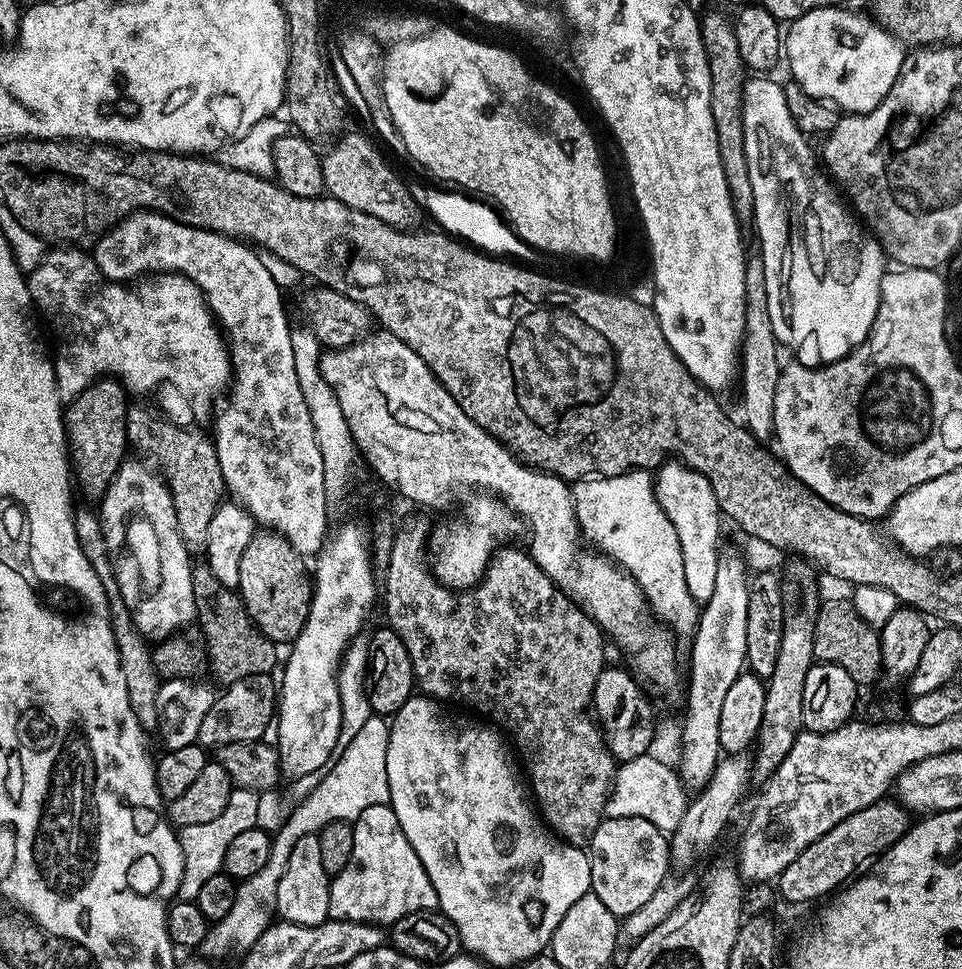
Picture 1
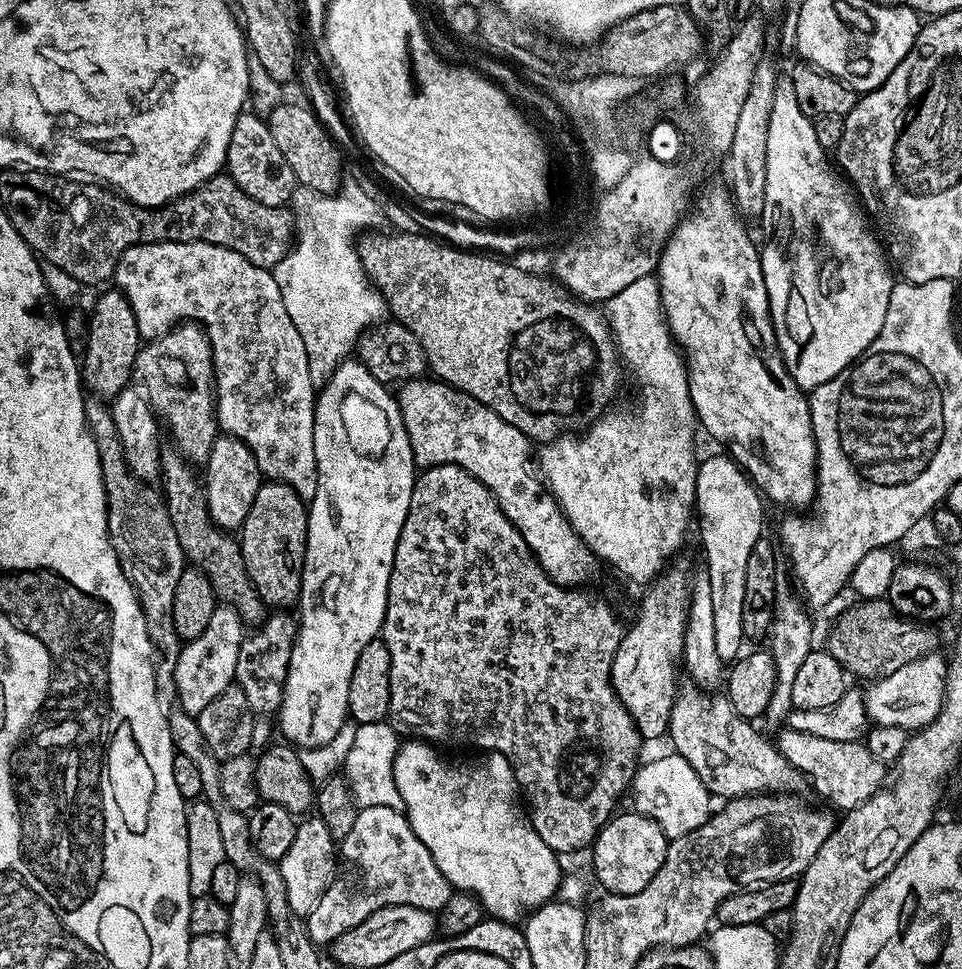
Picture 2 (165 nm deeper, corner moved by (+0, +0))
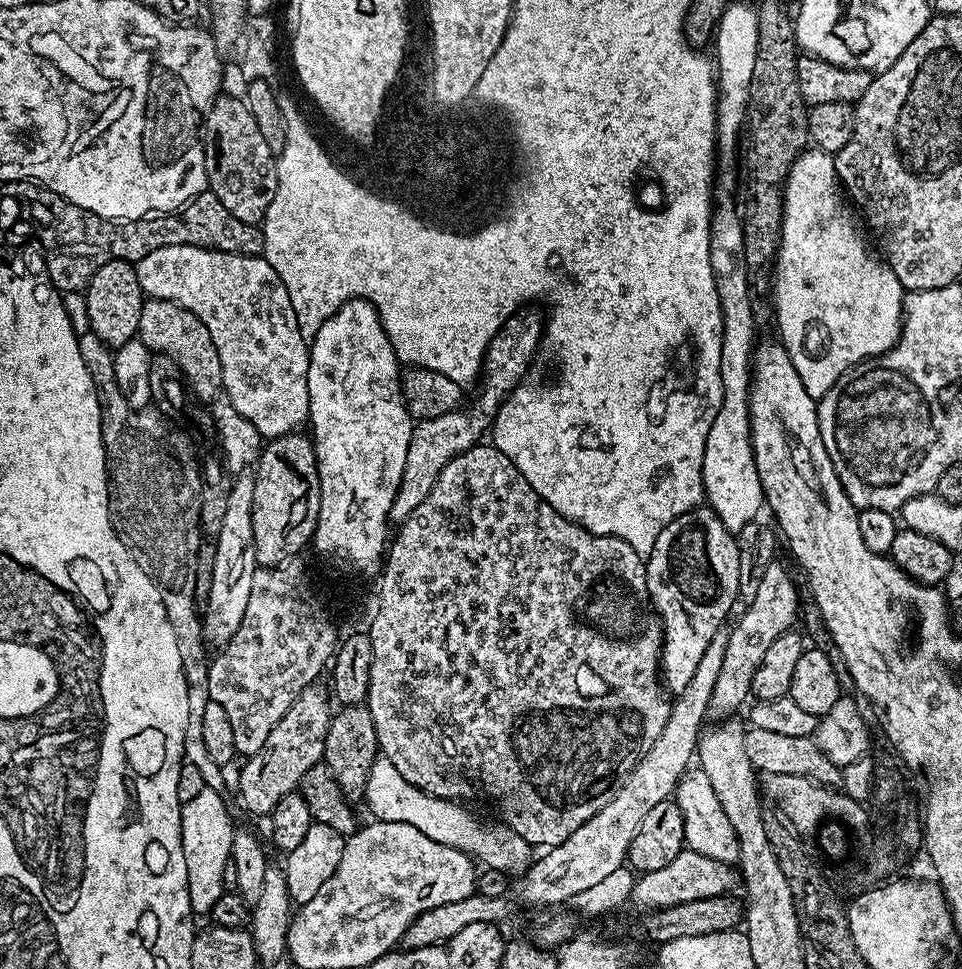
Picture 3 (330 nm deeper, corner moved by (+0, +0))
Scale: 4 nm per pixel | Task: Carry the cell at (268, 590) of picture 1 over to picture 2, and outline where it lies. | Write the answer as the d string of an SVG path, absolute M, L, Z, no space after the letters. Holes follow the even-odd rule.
M261 483L258 494L254 494L254 506L250 506L250 514L246 514L246 522L238 529L238 539L242 558L246 562L246 570L250 574L250 582L256 587L258 594L264 599L264 603L269 609L288 610L299 601L307 537L308 509L306 501L288 484Z

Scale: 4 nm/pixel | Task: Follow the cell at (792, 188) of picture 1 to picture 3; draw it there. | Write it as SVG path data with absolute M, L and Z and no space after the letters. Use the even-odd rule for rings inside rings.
M815 146L801 152L784 184L784 221L774 269L774 320L776 316L779 339L802 378L802 386L806 386L806 394L817 402L843 372L869 356L890 351L900 336L906 290L887 263L868 249L852 221L852 212L853 205L836 173L834 156Z

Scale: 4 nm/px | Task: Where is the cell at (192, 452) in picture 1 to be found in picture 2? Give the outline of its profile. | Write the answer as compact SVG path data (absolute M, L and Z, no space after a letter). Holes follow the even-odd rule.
M181 322L166 334L147 341L136 355L132 375L157 417L166 425L167 435L168 432L172 435L176 451L193 465L207 465L218 425L212 347L203 327L195 322Z

